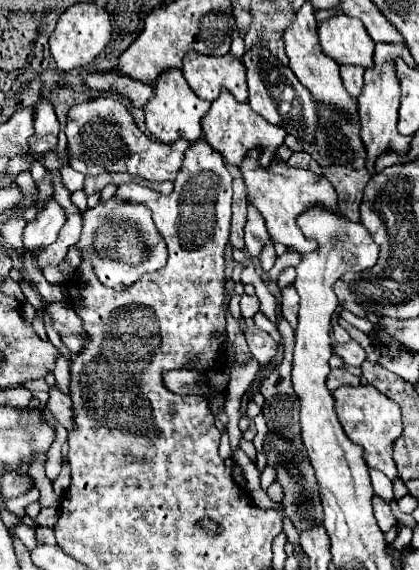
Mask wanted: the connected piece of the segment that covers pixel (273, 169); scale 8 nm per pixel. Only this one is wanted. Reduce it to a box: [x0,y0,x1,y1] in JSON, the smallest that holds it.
[239,148,337,252]

